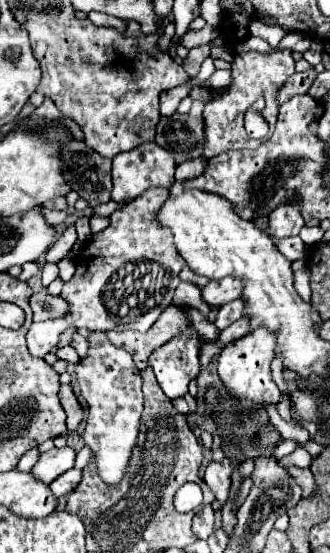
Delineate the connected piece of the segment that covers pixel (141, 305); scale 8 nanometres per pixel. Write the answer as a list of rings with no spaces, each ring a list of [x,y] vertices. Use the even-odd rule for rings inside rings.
[[[166,188],[146,190],[138,200],[132,200],[132,204],[112,212],[108,228],[94,234],[84,250],[74,256],[76,274],[62,288],[62,296],[70,302],[70,314],[64,316],[68,326],[100,332],[146,332],[172,304],[174,292],[180,284],[178,274],[186,262],[178,256],[172,234],[154,220],[154,214],[166,198]]]

